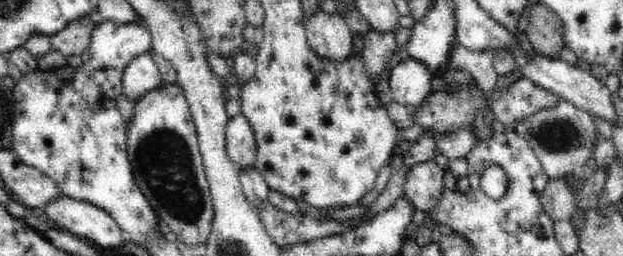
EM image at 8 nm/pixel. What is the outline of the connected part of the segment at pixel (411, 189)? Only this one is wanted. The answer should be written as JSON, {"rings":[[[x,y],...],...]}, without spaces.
{"rings":[[[433,160],[416,163],[406,173],[403,182],[402,196],[408,197],[414,209],[430,210],[441,200],[443,174],[446,168],[441,168]]]}

